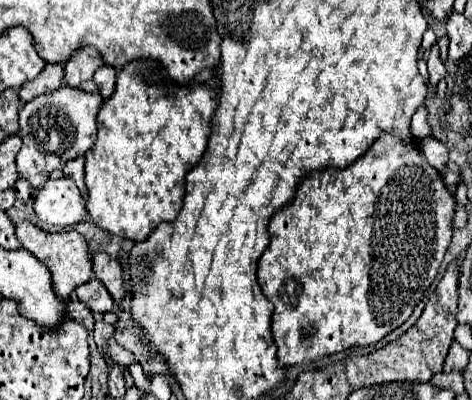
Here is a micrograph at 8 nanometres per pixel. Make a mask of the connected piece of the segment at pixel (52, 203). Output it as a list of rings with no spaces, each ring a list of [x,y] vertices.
[[[68,177],[56,181],[48,179],[44,187],[36,189],[34,213],[40,221],[58,227],[70,227],[88,219],[86,203],[74,181],[70,181]]]

